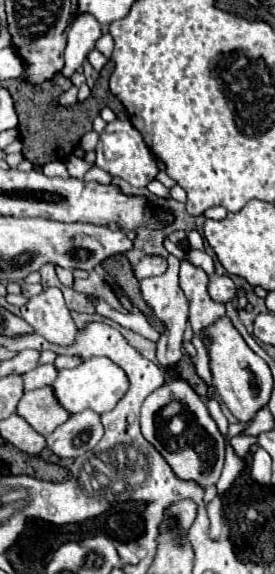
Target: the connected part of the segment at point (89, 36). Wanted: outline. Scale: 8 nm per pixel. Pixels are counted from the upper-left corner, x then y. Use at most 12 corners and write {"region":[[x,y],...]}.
{"region":[[79,17],[67,31],[65,67],[81,67],[101,37],[95,17]]}

